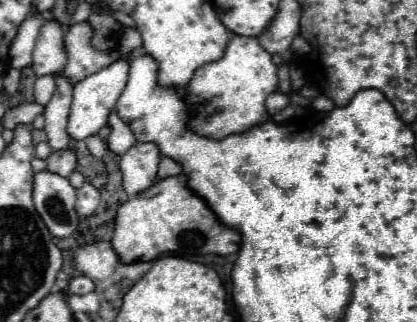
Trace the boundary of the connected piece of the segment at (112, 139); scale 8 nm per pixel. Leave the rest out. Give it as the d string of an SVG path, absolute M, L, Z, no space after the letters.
M112 111L108 115L108 127L110 127L110 135L108 135L108 147L110 151L118 153L118 155L124 155L134 143L134 135L132 131L128 129L128 125L116 115L116 111Z

